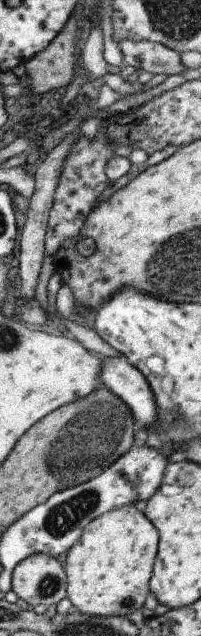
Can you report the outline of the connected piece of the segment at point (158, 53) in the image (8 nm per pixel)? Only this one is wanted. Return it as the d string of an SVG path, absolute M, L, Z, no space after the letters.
M124 40L118 42L124 62L152 74L178 76L184 72L178 51L150 40Z

